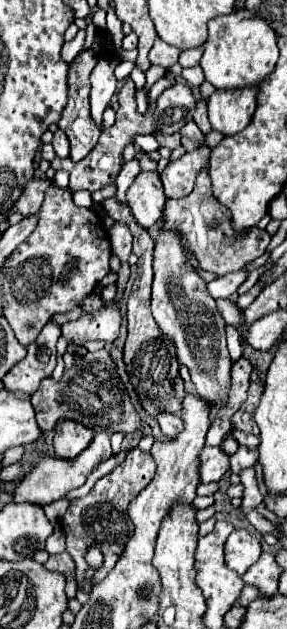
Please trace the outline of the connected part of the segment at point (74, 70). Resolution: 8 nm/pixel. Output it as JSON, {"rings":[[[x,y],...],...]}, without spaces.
{"rings":[[[96,31],[92,47],[86,51],[80,51],[76,55],[76,59],[68,65],[68,105],[62,111],[58,127],[68,135],[70,159],[74,159],[74,161],[80,161],[82,157],[86,157],[86,153],[90,153],[90,149],[94,149],[94,145],[100,137],[100,131],[90,117],[90,73],[96,67],[96,63],[106,57],[110,57],[110,53],[108,53],[108,45],[104,41],[104,33]]]}

